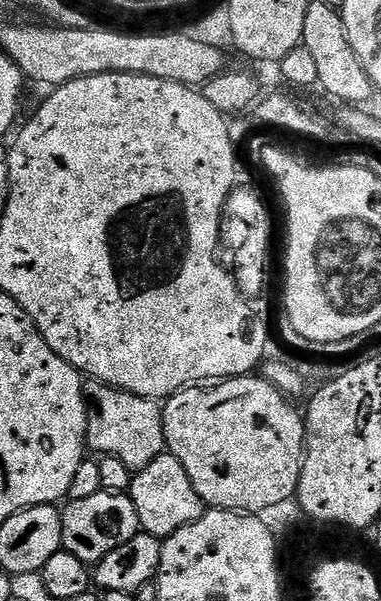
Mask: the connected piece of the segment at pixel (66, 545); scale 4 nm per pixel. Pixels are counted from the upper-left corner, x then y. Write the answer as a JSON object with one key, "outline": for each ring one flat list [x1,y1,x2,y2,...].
{"outline":[[100,490,93,493,93,497,71,499,62,508,63,516,63,546,62,550,73,553,73,557,81,557,81,561,88,565,101,562,113,549,125,545,137,534,141,528,137,509,133,505,130,494]]}

